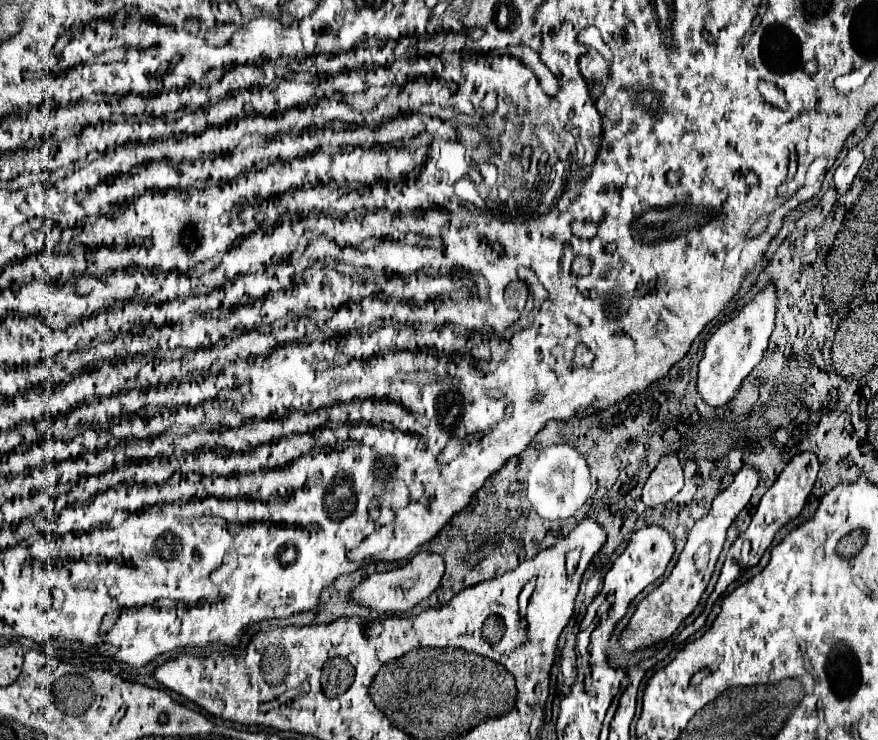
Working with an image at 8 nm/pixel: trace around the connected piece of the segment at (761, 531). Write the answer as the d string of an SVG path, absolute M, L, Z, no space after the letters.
M800 453L796 455L780 473L780 477L776 479L776 483L766 491L766 495L760 499L760 505L752 517L750 527L734 541L734 545L730 547L726 561L722 565L722 573L720 573L720 583L724 581L736 581L738 575L746 569L752 567L760 561L760 557L764 555L764 551L770 547L776 531L786 525L790 519L798 517L798 513L802 511L814 483L816 483L816 475L818 475L818 457L814 453Z

